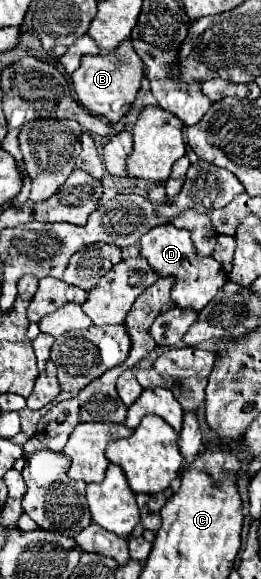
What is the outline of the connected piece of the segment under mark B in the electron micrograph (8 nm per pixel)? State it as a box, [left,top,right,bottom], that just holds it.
[71,38,143,122]

